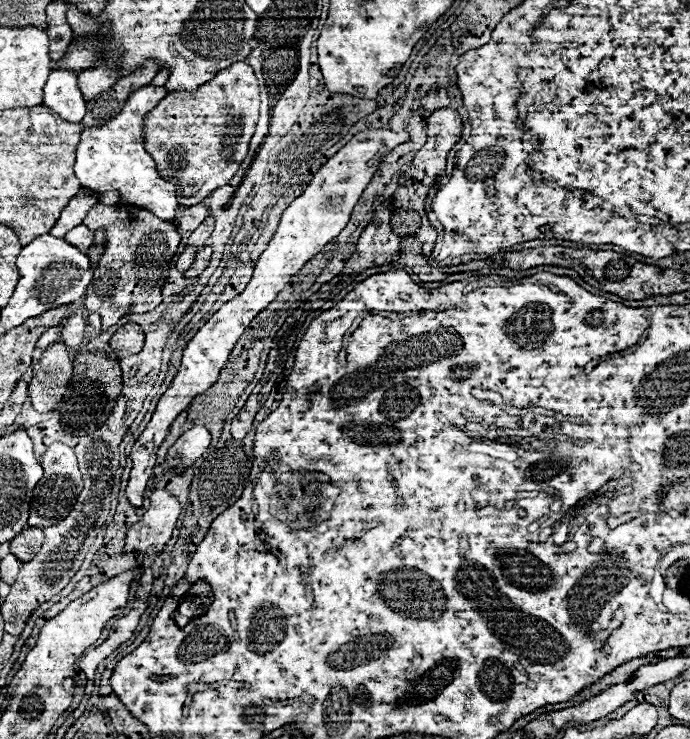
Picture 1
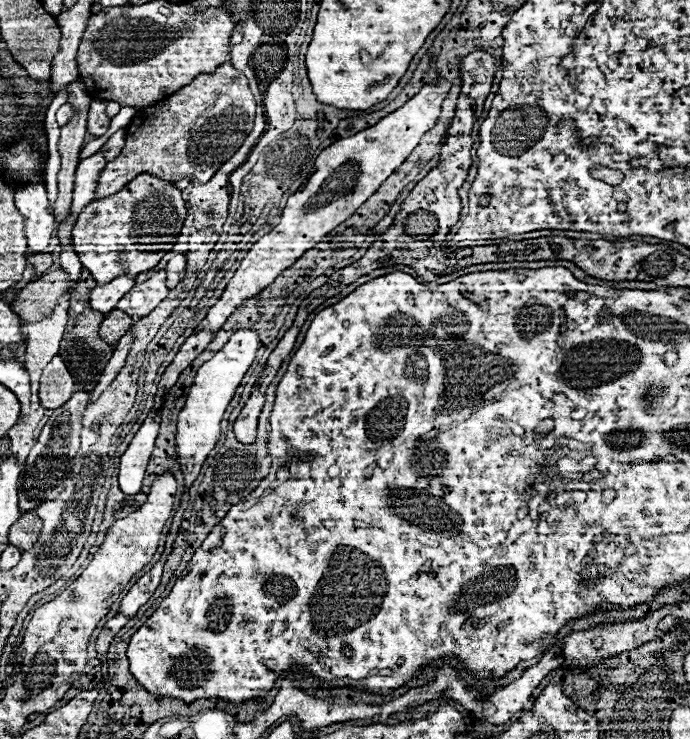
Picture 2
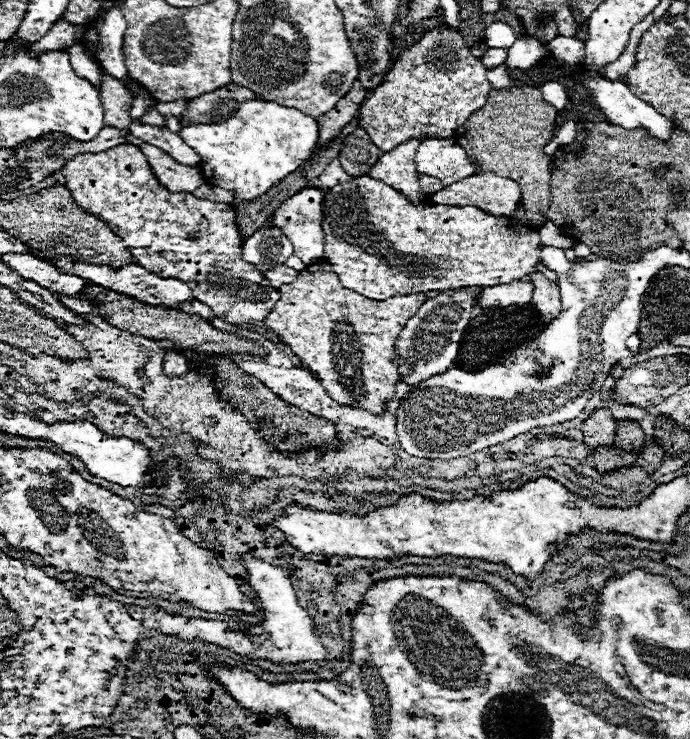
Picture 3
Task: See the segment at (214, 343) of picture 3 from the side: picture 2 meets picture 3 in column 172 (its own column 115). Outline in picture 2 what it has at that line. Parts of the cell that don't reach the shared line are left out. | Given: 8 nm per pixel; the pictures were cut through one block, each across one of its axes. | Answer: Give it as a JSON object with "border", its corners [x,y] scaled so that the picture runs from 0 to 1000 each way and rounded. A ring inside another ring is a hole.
{"border":[[[162,419],[151,428],[151,436],[145,441],[145,457],[157,465],[168,465],[191,441],[191,430],[174,419]]]}

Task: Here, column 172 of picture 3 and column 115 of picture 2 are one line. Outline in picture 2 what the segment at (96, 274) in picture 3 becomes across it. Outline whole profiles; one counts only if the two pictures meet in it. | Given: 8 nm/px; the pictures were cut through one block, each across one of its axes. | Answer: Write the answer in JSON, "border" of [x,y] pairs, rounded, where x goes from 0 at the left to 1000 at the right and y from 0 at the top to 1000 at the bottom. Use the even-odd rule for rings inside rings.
{"border":[[[174,373],[165,376],[162,382],[151,384],[151,387],[139,387],[130,398],[130,414],[133,419],[145,422],[145,425],[159,425],[168,414],[168,409],[194,387],[197,376],[186,376],[186,373]]]}

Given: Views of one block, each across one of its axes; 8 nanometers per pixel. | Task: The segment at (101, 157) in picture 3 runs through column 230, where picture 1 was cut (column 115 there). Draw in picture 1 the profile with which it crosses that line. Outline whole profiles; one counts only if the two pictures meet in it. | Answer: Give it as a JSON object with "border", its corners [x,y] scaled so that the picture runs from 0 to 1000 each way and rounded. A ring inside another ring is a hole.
{"border":[[[136,276],[128,284],[122,303],[130,311],[154,311],[154,336],[136,365],[136,379],[125,392],[125,417],[128,422],[142,422],[148,428],[148,447],[157,447],[183,425],[223,419],[235,409],[235,387],[261,330],[261,314],[252,300],[238,300],[220,287],[191,279]]]}

